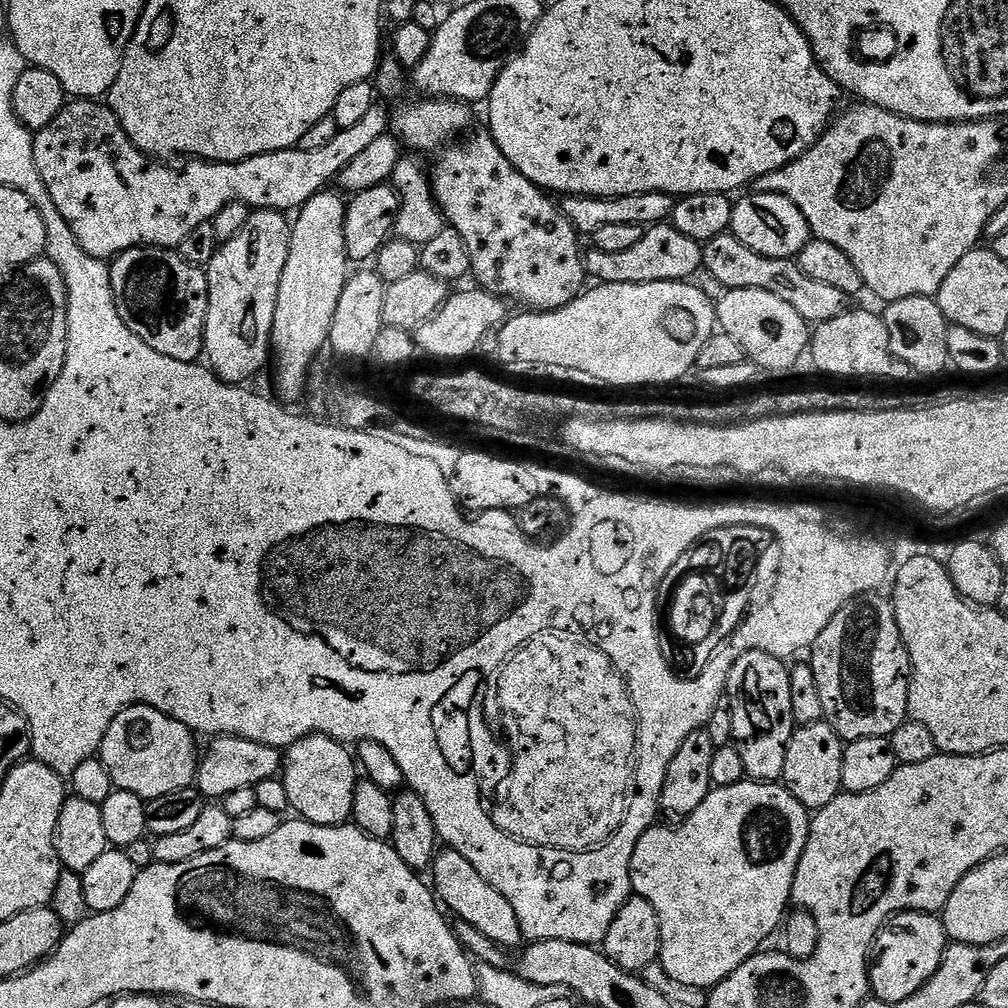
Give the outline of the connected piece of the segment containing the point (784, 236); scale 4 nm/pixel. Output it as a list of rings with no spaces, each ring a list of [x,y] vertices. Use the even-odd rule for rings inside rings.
[[[756,192],[751,195],[741,195],[741,200],[737,199],[733,203],[731,235],[737,236],[743,244],[750,246],[750,250],[766,258],[795,258],[810,239],[808,223],[802,210],[798,210],[798,206],[794,206],[794,202],[790,202],[790,198],[785,196],[769,192]]]

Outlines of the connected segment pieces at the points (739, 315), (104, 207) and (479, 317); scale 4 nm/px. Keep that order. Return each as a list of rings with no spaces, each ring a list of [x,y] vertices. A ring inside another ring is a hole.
[[[729,288],[723,295],[721,300],[715,301],[719,327],[742,346],[751,363],[765,373],[788,372],[803,356],[805,359],[810,348],[810,325],[790,302],[782,302],[778,294],[769,294],[767,290]]]
[[[76,98],[71,102],[65,103],[64,108],[56,118],[44,129],[37,131],[34,136],[34,162],[38,166],[38,174],[42,174],[42,182],[46,182],[46,190],[50,190],[50,198],[54,198],[54,206],[58,206],[58,211],[62,214],[62,218],[66,218],[66,226],[70,226],[70,230],[74,230],[74,238],[78,238],[78,246],[82,246],[82,250],[86,250],[86,254],[90,254],[94,258],[108,262],[117,256],[121,256],[126,250],[131,248],[170,248],[179,249],[180,244],[187,235],[196,230],[203,223],[211,224],[212,219],[218,214],[218,210],[222,210],[222,206],[230,206],[230,202],[242,202],[246,207],[253,210],[265,208],[266,210],[274,210],[275,212],[291,213],[293,210],[299,210],[304,207],[306,202],[310,202],[310,198],[314,198],[319,192],[325,191],[329,187],[328,184],[335,181],[342,174],[342,170],[346,170],[346,166],[350,166],[350,162],[358,154],[364,153],[378,138],[382,138],[390,128],[390,112],[383,108],[383,103],[377,102],[374,106],[370,106],[370,110],[366,113],[366,118],[362,118],[362,122],[349,128],[341,128],[340,133],[334,138],[334,142],[328,143],[327,146],[321,146],[318,150],[306,150],[305,152],[299,148],[287,148],[286,150],[278,150],[270,154],[262,154],[254,158],[246,158],[237,164],[213,164],[207,160],[193,159],[185,166],[181,172],[175,172],[172,168],[163,168],[163,163],[157,162],[153,157],[147,156],[142,150],[138,150],[138,146],[134,146],[134,142],[130,142],[130,138],[126,134],[126,130],[122,130],[122,126],[118,122],[118,118],[113,114],[107,103],[97,102],[92,98]]]
[[[472,286],[469,292],[453,291],[448,300],[424,325],[416,329],[414,339],[421,353],[433,356],[436,360],[460,360],[468,356],[488,335],[499,329],[508,319],[510,308],[503,296],[485,292],[479,286]]]

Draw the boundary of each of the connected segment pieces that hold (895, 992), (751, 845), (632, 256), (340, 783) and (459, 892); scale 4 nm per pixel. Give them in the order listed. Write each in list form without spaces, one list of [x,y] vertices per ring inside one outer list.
[[[897,912],[880,929],[868,969],[870,992],[889,1006],[898,1006],[910,994],[922,990],[938,970],[950,941],[944,921],[930,912]]]
[[[745,778],[741,784],[734,786],[713,787],[712,793],[706,798],[706,802],[702,802],[702,806],[698,806],[698,810],[694,810],[694,814],[690,814],[690,818],[686,818],[684,824],[676,827],[663,826],[664,828],[653,826],[646,830],[646,834],[642,834],[642,838],[638,838],[638,846],[634,846],[634,858],[630,858],[630,882],[632,883],[633,893],[646,898],[646,902],[650,902],[650,906],[654,906],[654,914],[658,914],[658,926],[662,934],[658,964],[659,967],[664,967],[664,972],[668,975],[665,977],[671,983],[710,990],[726,978],[730,978],[730,974],[734,974],[734,970],[738,970],[738,966],[742,966],[742,962],[746,962],[751,956],[757,955],[767,945],[764,943],[775,932],[777,935],[778,929],[783,925],[786,913],[792,904],[794,874],[798,870],[802,850],[806,850],[809,823],[809,809],[804,808],[802,802],[798,802],[798,798],[794,798],[794,794],[790,794],[783,783],[757,782]]]
[[[671,223],[653,224],[635,246],[622,250],[622,254],[606,254],[595,250],[584,256],[584,271],[593,281],[601,284],[645,284],[646,282],[685,282],[701,271],[704,250],[694,238],[686,238]]]
[[[315,732],[294,742],[282,756],[282,779],[286,786],[289,809],[299,819],[309,820],[318,826],[338,826],[349,823],[354,810],[354,790],[358,783],[356,772],[358,774],[358,764],[353,753],[339,740]]]
[[[445,847],[437,851],[430,867],[431,874],[430,884],[437,901],[456,920],[470,922],[470,926],[482,930],[490,942],[499,944],[505,950],[521,947],[525,937],[518,926],[518,914],[514,914],[514,906],[510,906],[510,902],[506,902],[506,898],[502,898],[502,894],[498,894],[498,890],[494,890],[494,886],[490,886],[486,878],[482,878],[482,874],[478,874],[478,870],[474,870],[474,866],[470,866],[470,862],[458,854],[458,850]]]

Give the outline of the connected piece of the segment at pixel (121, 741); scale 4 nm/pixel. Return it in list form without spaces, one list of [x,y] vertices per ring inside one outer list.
[[[135,704],[129,708],[123,708],[114,718],[114,722],[110,722],[110,730],[106,730],[102,738],[98,759],[109,772],[113,789],[138,794],[138,798],[147,802],[154,798],[162,798],[165,794],[174,794],[174,790],[186,790],[195,785],[198,767],[196,740],[197,737],[189,728],[182,726],[182,722],[145,704]]]

